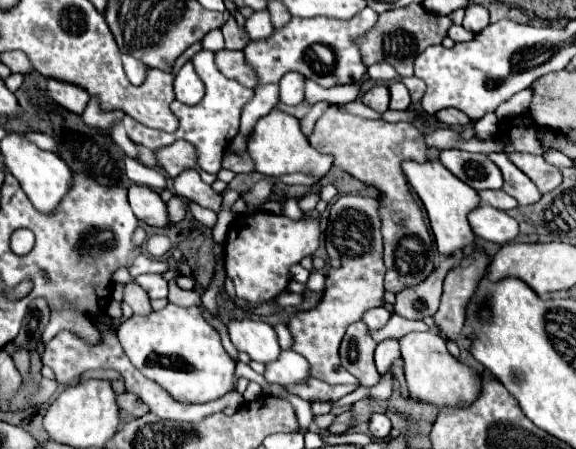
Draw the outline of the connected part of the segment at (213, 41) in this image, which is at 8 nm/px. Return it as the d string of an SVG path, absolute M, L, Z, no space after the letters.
M214 29L210 31L204 39L202 39L202 45L210 51L220 51L224 49L224 37L222 37L222 31L220 29Z

